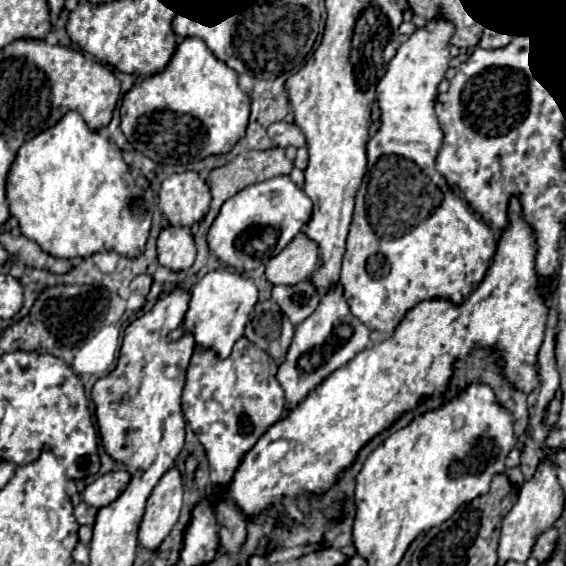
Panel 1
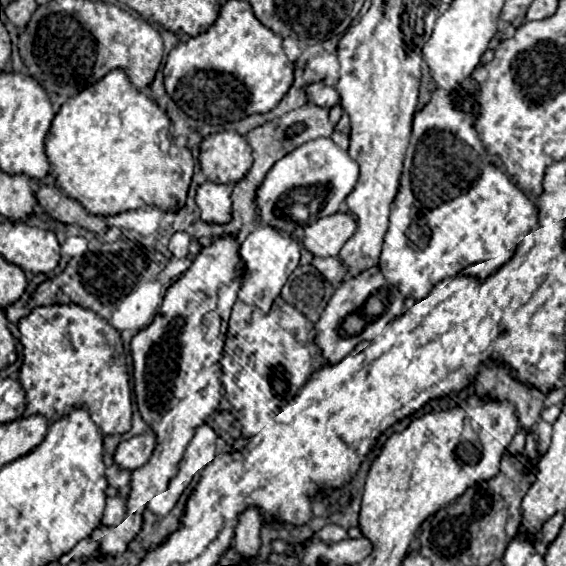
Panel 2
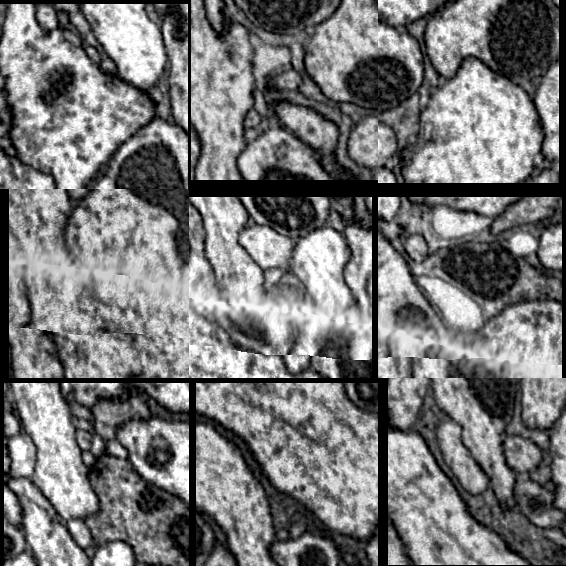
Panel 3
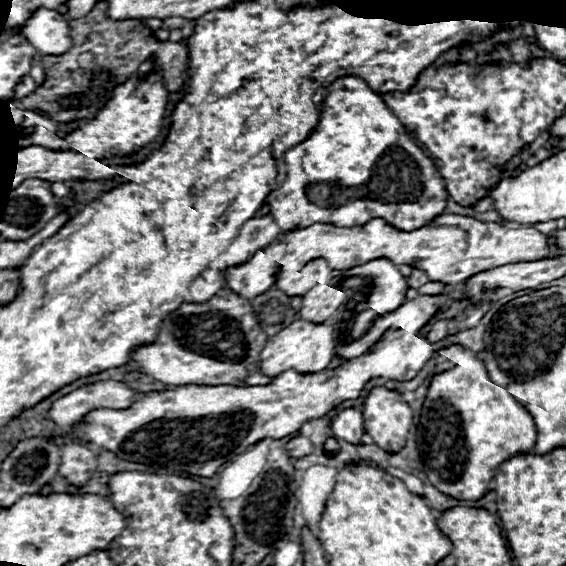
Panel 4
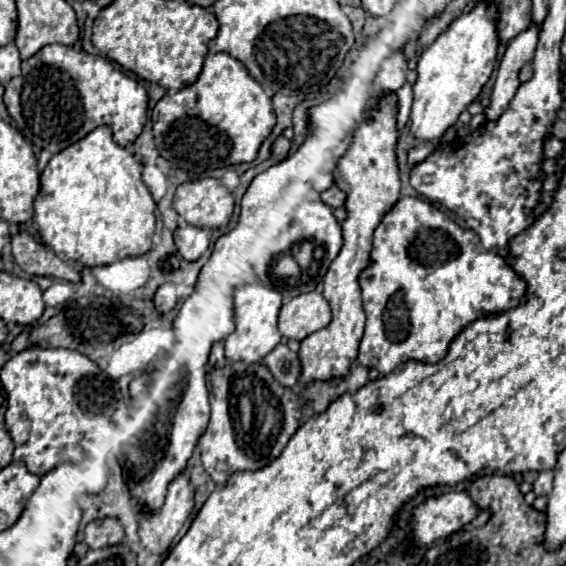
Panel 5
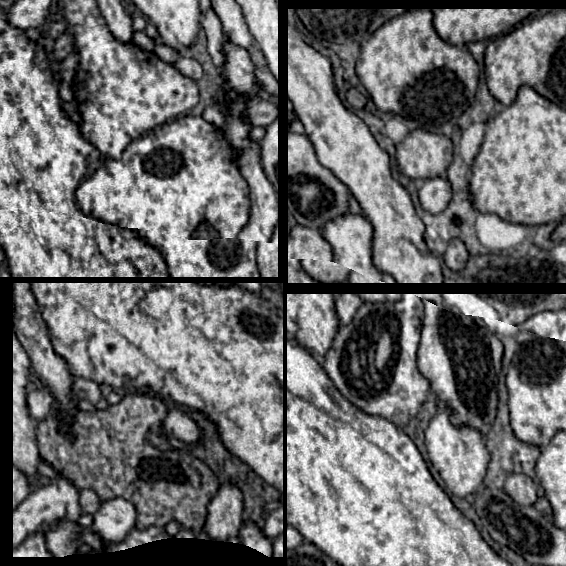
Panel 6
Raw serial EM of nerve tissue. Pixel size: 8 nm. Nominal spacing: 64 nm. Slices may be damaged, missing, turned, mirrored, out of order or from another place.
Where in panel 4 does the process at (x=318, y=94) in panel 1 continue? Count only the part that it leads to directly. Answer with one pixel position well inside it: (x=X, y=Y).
(x=453, y=249)

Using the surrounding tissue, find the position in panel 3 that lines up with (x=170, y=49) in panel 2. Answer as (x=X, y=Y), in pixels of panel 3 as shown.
(x=415, y=39)

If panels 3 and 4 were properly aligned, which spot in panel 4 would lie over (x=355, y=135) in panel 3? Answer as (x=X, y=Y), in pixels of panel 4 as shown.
(x=391, y=393)

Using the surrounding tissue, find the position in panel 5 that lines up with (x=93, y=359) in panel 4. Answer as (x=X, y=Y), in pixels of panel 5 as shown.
(x=209, y=524)

